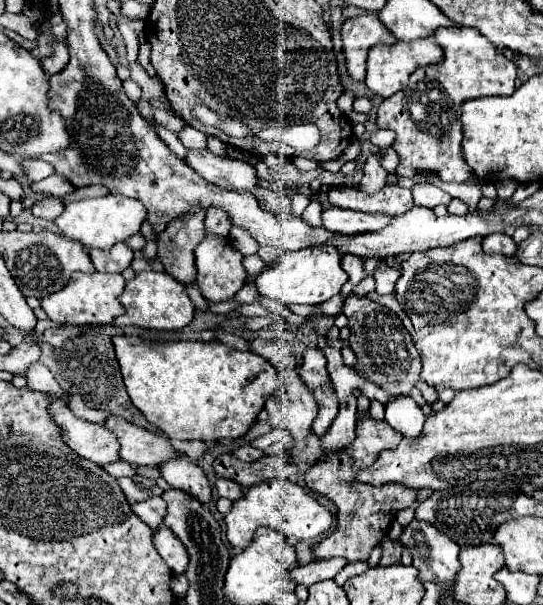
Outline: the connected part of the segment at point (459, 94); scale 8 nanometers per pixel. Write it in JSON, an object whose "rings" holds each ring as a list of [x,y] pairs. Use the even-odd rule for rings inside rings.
{"rings":[[[443,27],[435,31],[435,39],[445,51],[441,67],[415,71],[409,89],[391,95],[391,99],[379,105],[377,125],[397,133],[393,149],[401,159],[397,165],[399,177],[413,177],[417,171],[433,171],[443,181],[465,183],[473,175],[473,169],[467,165],[461,151],[461,103],[487,95],[511,95],[515,91],[517,67],[475,29]],[[419,121],[425,125],[417,125]]]}

